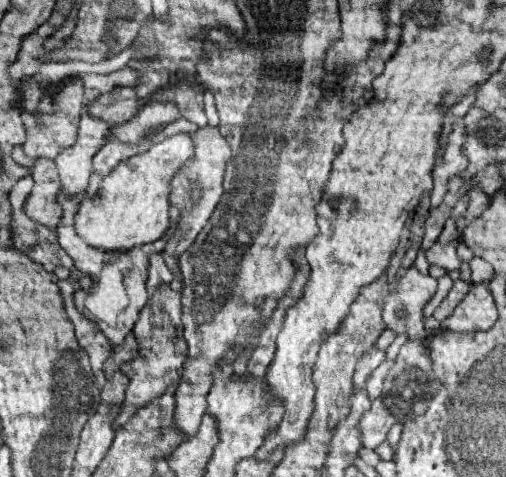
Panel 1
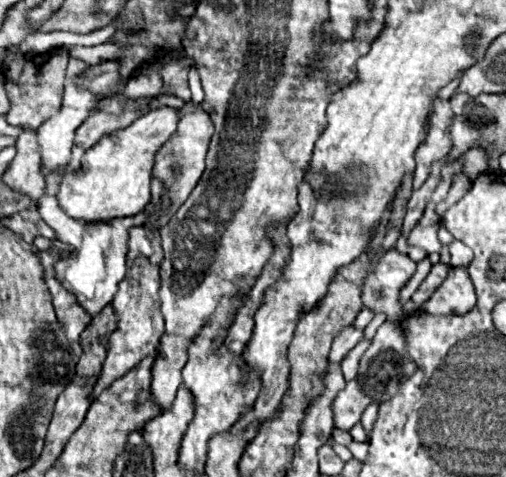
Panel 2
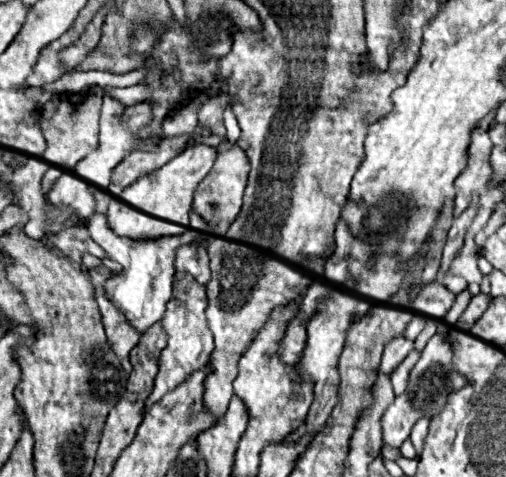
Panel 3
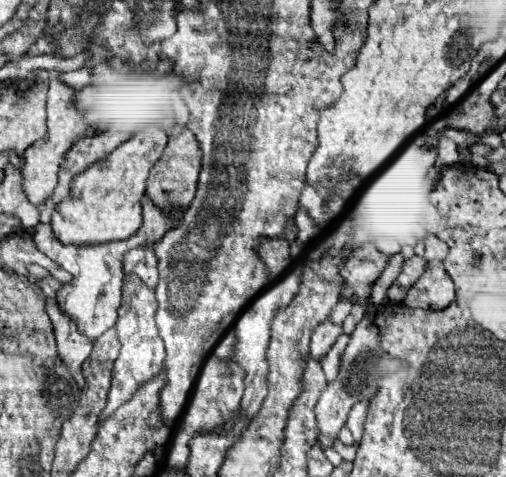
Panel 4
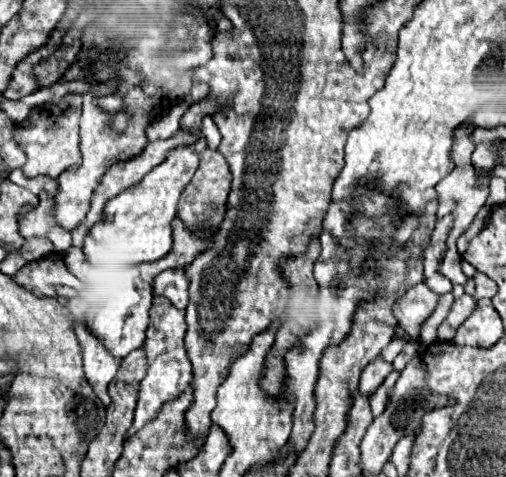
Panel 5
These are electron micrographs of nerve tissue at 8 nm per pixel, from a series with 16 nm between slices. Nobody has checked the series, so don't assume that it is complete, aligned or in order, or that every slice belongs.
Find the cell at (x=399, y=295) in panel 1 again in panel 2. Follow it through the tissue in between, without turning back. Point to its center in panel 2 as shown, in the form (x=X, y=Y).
(x=382, y=286)

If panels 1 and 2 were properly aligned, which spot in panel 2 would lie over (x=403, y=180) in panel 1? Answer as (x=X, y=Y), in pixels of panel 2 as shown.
(x=385, y=161)

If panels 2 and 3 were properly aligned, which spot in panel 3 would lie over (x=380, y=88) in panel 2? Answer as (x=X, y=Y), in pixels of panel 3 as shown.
(x=417, y=120)

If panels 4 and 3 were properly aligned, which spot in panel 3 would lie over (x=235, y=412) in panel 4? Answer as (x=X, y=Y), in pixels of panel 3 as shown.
(x=304, y=421)

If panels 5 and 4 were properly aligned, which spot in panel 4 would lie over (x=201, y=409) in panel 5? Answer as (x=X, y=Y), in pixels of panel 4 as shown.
(x=176, y=389)

